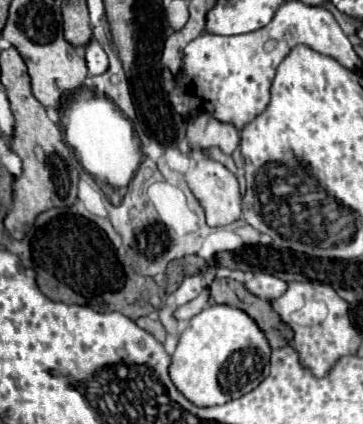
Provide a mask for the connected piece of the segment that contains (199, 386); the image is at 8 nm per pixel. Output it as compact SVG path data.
M211 305L195 315L171 355L169 375L175 387L197 407L223 405L253 391L269 375L271 347L253 319L229 305Z

